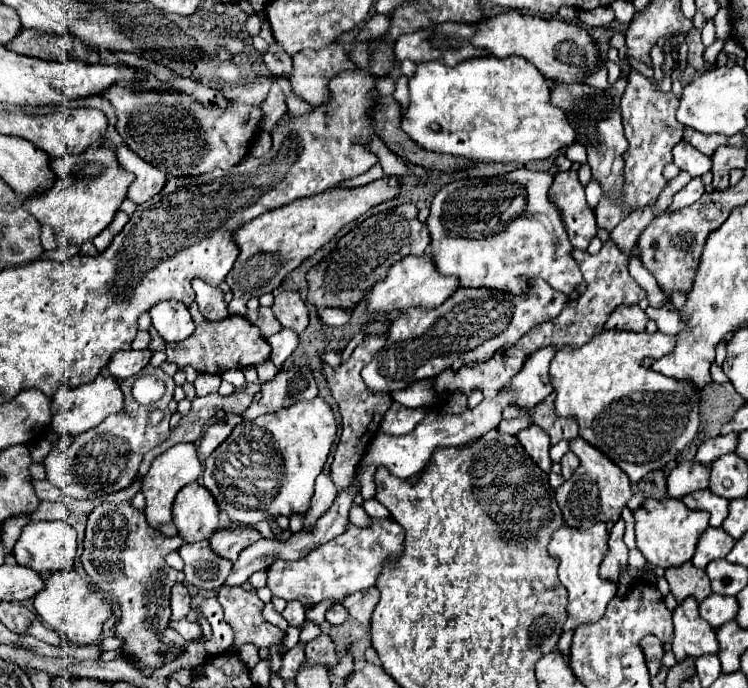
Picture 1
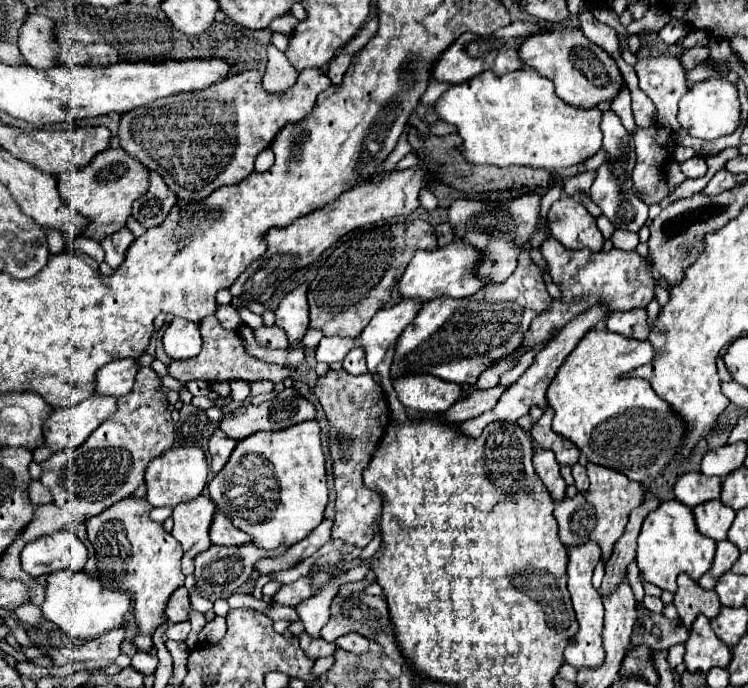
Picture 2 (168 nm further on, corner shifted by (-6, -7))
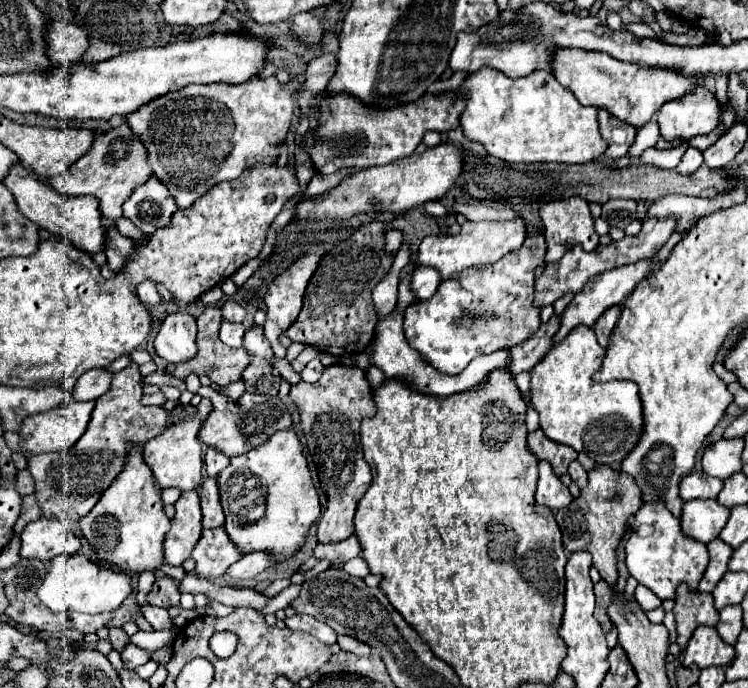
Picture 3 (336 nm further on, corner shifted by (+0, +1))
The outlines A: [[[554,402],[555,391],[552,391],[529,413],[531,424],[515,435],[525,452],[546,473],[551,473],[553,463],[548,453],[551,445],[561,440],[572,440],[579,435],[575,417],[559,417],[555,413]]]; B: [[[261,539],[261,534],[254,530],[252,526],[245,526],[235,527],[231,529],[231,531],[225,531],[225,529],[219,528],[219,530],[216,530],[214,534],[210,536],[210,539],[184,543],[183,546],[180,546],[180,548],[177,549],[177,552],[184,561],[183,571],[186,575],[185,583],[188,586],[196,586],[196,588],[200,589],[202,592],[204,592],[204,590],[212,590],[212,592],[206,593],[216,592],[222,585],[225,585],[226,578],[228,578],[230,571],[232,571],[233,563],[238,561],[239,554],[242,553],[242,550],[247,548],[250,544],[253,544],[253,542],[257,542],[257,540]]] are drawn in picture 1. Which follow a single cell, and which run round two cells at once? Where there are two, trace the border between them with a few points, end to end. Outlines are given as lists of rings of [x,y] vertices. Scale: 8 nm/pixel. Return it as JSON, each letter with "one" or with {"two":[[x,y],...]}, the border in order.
{"A":{"two":[[531,423],[536,424],[545,433],[551,444]]},"B":{"two":[[208,539],[207,542],[212,550],[218,556],[228,559],[232,563]]}}

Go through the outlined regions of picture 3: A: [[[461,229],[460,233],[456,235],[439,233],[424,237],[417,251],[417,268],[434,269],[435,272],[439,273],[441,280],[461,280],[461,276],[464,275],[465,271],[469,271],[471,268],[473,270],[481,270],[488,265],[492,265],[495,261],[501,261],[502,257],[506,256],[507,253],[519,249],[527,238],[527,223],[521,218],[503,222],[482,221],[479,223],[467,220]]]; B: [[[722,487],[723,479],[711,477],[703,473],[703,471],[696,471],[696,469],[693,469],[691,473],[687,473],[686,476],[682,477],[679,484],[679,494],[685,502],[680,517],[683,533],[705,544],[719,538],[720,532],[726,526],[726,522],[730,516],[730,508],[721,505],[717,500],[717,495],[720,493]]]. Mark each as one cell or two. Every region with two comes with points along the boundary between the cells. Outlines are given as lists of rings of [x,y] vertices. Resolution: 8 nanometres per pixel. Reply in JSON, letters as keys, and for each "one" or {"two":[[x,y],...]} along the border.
{"A":"one","B":{"two":[[716,499],[697,498],[685,502]]}}

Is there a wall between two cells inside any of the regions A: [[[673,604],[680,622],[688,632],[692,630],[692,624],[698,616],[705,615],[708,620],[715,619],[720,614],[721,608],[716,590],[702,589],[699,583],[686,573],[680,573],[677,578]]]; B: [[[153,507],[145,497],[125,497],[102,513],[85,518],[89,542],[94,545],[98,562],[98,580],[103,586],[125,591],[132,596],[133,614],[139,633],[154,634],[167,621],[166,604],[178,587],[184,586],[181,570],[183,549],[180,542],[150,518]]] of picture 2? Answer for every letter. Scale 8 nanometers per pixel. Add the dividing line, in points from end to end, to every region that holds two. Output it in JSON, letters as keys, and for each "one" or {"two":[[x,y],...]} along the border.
{"A":"one","B":"one"}

